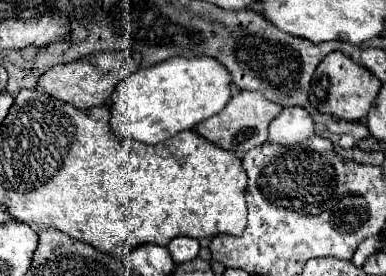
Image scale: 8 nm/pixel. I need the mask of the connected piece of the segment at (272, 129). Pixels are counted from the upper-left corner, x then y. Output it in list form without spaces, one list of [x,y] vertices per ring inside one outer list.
[[[301,106],[283,108],[277,118],[269,124],[269,142],[273,144],[299,144],[315,134],[315,122],[309,112]]]

